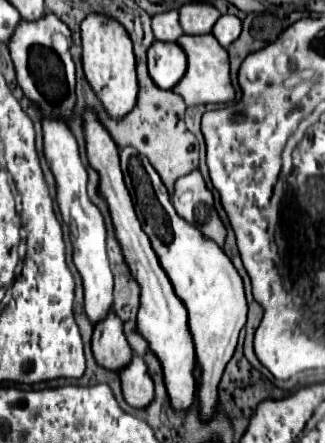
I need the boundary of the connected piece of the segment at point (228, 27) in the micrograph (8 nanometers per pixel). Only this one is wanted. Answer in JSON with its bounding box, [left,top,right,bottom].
[212,16,242,48]

